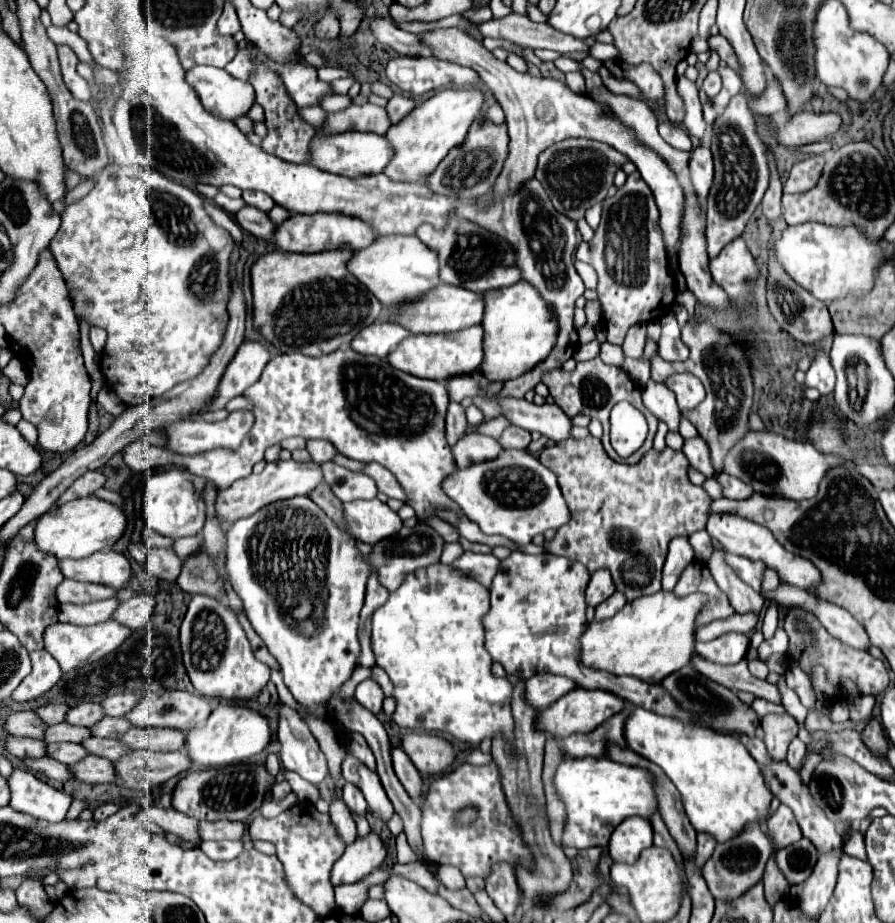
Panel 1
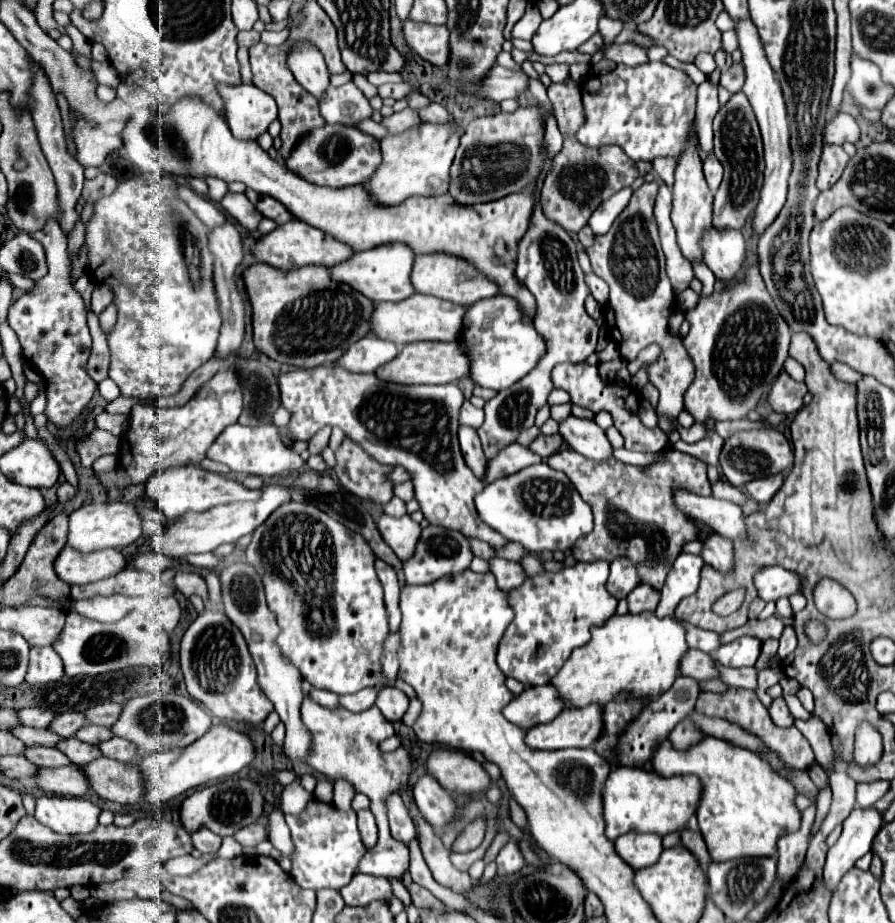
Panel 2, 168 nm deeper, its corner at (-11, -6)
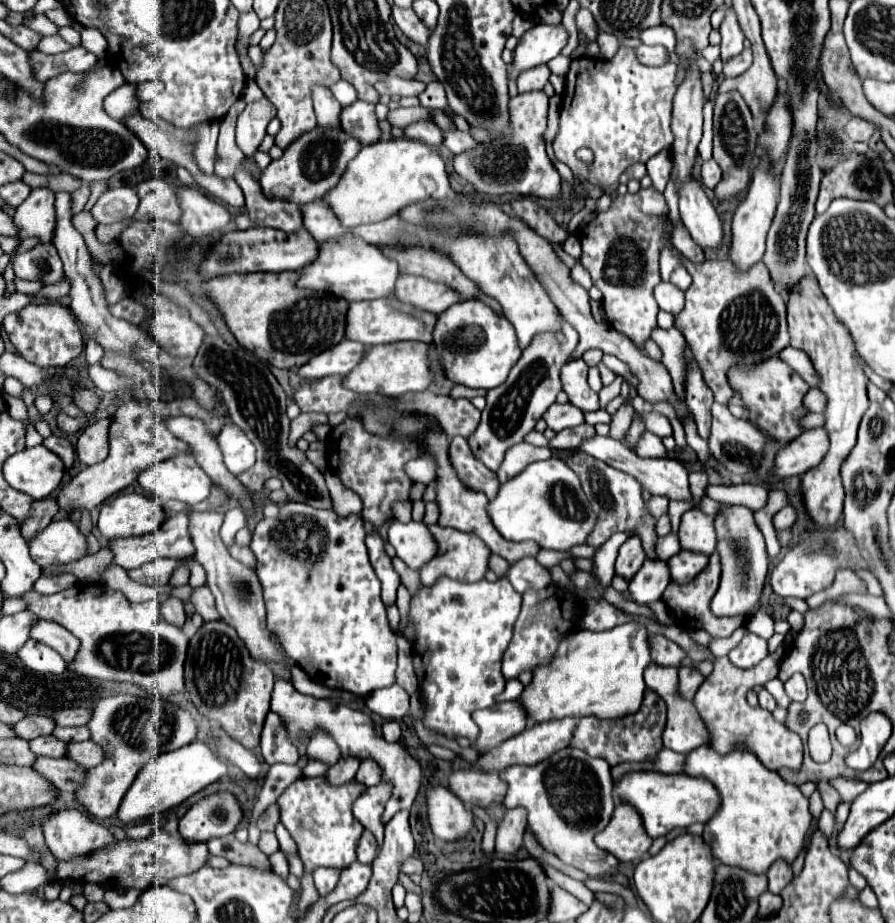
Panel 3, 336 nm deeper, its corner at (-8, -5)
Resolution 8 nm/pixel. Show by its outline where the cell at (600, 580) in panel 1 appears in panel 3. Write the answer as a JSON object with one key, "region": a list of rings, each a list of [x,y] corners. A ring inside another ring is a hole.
{"region":[[[629,537],[619,549],[619,555],[615,561],[615,575],[625,581],[631,581],[631,577],[637,573],[637,569],[643,565],[643,561],[645,561],[645,553],[641,551],[639,539]]]}

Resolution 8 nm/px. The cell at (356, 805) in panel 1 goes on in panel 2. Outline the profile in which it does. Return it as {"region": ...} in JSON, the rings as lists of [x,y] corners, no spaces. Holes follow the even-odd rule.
{"region":[[[370,810],[358,812],[358,828],[360,828],[360,836],[364,840],[364,846],[372,848],[378,840],[378,830],[376,830],[376,820]]]}

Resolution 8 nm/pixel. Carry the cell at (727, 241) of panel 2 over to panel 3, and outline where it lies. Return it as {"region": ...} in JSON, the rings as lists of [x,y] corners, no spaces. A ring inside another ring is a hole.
{"region":[[[695,181],[679,195],[679,211],[691,239],[703,251],[717,251],[723,243],[723,223],[705,189]]]}

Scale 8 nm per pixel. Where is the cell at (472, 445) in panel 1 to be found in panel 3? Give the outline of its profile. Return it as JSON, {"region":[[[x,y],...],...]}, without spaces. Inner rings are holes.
{"region":[[[517,443],[513,445],[507,453],[505,459],[501,463],[501,467],[497,469],[497,477],[501,483],[509,481],[513,475],[519,475],[529,463],[533,461],[541,461],[541,459],[549,459],[553,453],[549,447],[535,447],[529,443]]]}

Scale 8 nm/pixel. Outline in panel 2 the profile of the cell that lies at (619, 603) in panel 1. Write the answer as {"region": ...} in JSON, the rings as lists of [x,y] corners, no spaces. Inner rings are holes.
{"region":[[[638,584],[630,594],[628,594],[628,608],[632,614],[640,612],[652,612],[660,600],[660,592],[654,588],[648,588],[648,584]]]}

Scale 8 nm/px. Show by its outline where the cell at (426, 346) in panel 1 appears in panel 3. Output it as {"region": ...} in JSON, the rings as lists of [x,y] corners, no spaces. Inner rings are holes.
{"region":[[[397,341],[389,345],[371,347],[369,355],[365,355],[365,359],[357,365],[357,369],[353,369],[345,377],[345,387],[349,387],[351,391],[359,391],[359,393],[381,393],[389,397],[425,391],[435,379],[429,351],[431,347],[419,341]]]}

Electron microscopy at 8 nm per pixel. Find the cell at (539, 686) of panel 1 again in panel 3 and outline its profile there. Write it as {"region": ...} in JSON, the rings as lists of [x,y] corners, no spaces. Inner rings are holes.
{"region":[[[519,699],[497,703],[497,707],[475,711],[473,721],[481,727],[481,739],[477,739],[479,753],[485,753],[505,739],[521,733],[529,725],[529,715]]]}

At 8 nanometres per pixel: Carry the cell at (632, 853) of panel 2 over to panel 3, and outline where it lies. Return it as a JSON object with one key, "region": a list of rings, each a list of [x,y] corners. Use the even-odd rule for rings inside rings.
{"region":[[[615,807],[609,825],[597,833],[597,847],[609,851],[619,861],[639,861],[649,853],[653,839],[641,831],[641,821],[635,813],[625,813],[623,807]]]}

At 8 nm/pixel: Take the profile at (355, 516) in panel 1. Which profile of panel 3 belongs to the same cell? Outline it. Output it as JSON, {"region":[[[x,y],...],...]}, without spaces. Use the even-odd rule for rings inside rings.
{"region":[[[393,521],[389,525],[387,539],[395,547],[397,557],[403,559],[415,571],[421,569],[437,549],[433,537],[429,535],[427,525],[417,521],[409,521],[409,523]]]}

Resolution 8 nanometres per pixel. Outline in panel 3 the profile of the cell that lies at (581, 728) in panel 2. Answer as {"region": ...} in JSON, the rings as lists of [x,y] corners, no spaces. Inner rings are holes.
{"region":[[[565,717],[565,719],[555,719],[555,721],[545,721],[545,723],[529,725],[525,731],[521,731],[513,739],[507,739],[505,743],[497,745],[495,749],[483,753],[481,759],[479,759],[479,767],[483,771],[487,771],[487,773],[491,773],[491,771],[501,773],[509,765],[533,765],[533,763],[541,763],[541,759],[551,757],[553,753],[557,753],[559,749],[563,749],[563,747],[567,747],[571,743],[575,727],[577,727],[577,719],[575,717]]]}

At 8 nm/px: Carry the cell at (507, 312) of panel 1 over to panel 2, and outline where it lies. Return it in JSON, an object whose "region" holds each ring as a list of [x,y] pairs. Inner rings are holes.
{"region":[[[494,296],[474,302],[464,316],[464,332],[460,342],[468,352],[472,352],[470,378],[482,388],[492,388],[496,392],[510,388],[522,376],[526,376],[546,352],[544,338],[534,330],[532,320],[518,308],[516,300],[508,296]]]}

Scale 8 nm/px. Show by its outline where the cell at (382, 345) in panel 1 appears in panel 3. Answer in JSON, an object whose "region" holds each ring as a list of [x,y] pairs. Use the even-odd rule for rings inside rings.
{"region":[[[341,341],[337,347],[331,347],[325,351],[325,355],[317,355],[317,359],[311,359],[305,363],[305,367],[299,369],[299,375],[303,379],[321,379],[325,375],[349,375],[367,353],[367,347],[357,341]]]}

